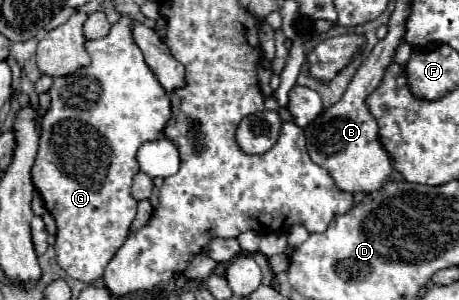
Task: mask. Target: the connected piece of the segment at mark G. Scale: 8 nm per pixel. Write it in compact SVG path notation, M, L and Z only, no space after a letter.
M121 16L117 24L111 26L111 32L105 38L99 40L87 40L85 42L85 50L91 56L91 64L87 68L81 68L69 76L63 78L53 78L53 86L49 90L51 94L51 106L47 110L47 114L41 120L41 140L39 140L39 152L37 152L37 160L33 166L33 184L35 190L41 194L47 212L55 218L57 222L57 242L55 242L55 252L57 252L57 262L59 266L75 280L81 280L85 284L93 284L95 280L101 278L105 266L109 264L109 260L115 256L115 252L121 248L121 244L125 242L129 228L135 220L135 212L137 212L137 200L131 196L131 182L133 176L139 172L139 164L137 164L137 150L145 144L145 142L153 142L163 138L163 128L171 116L171 108L169 108L169 96L165 92L165 88L159 84L159 80L155 78L155 74L149 70L149 66L143 60L141 50L137 48L137 44L131 38L131 18L129 16Z

